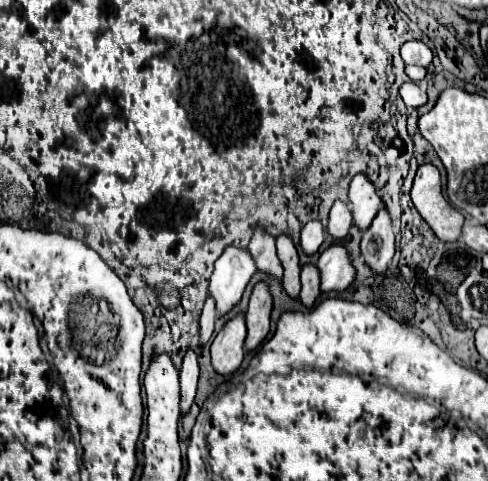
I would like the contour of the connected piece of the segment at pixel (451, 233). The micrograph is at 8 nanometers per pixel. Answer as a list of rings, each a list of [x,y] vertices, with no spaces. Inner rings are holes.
[[[422,164],[412,186],[412,202],[442,242],[454,242],[462,234],[464,216],[442,196],[440,172],[432,164]]]

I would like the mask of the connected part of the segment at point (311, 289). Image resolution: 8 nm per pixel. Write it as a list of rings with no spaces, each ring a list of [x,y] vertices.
[[[304,264],[302,268],[302,292],[300,300],[304,306],[312,306],[320,294],[320,270],[316,264]]]

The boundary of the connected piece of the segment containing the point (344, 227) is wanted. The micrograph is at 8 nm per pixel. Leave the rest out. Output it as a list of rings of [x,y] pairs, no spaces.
[[[336,200],[334,206],[332,206],[332,210],[330,210],[330,222],[328,222],[326,230],[336,240],[342,240],[348,234],[350,226],[352,226],[352,212],[350,212],[350,208],[346,206],[346,202]]]

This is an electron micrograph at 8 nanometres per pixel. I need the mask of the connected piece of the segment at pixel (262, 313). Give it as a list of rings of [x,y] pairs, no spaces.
[[[258,282],[252,290],[250,304],[246,310],[246,350],[256,350],[258,344],[266,338],[270,330],[270,312],[272,312],[272,294],[268,282]]]

